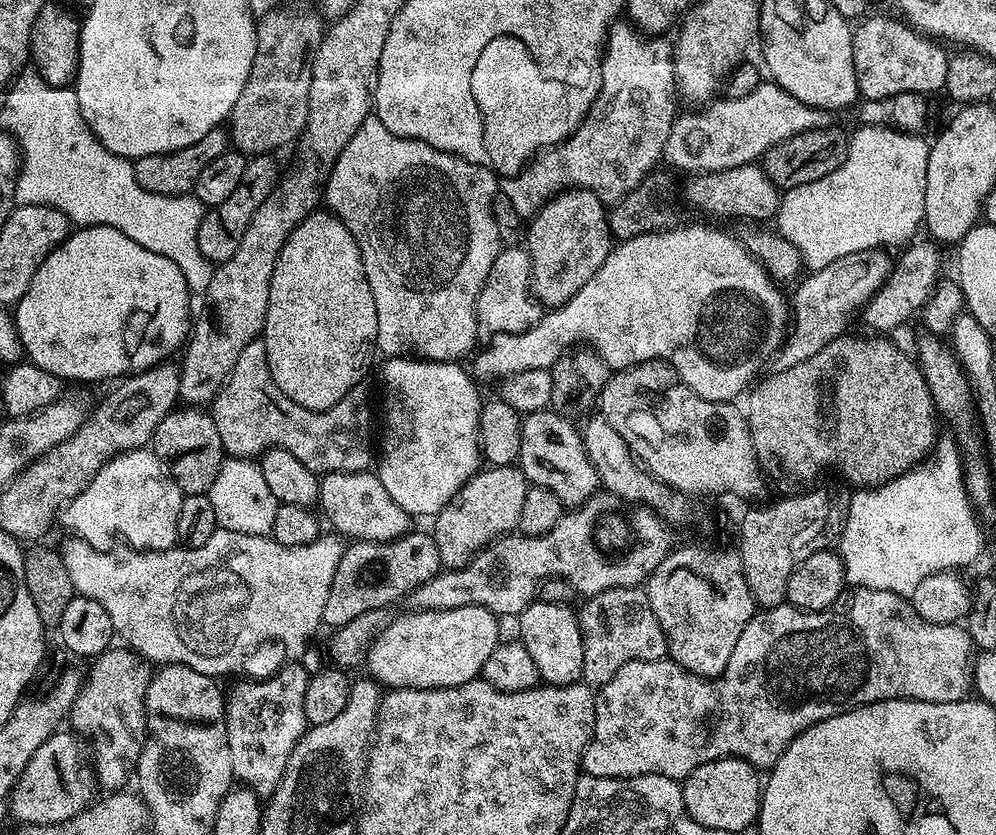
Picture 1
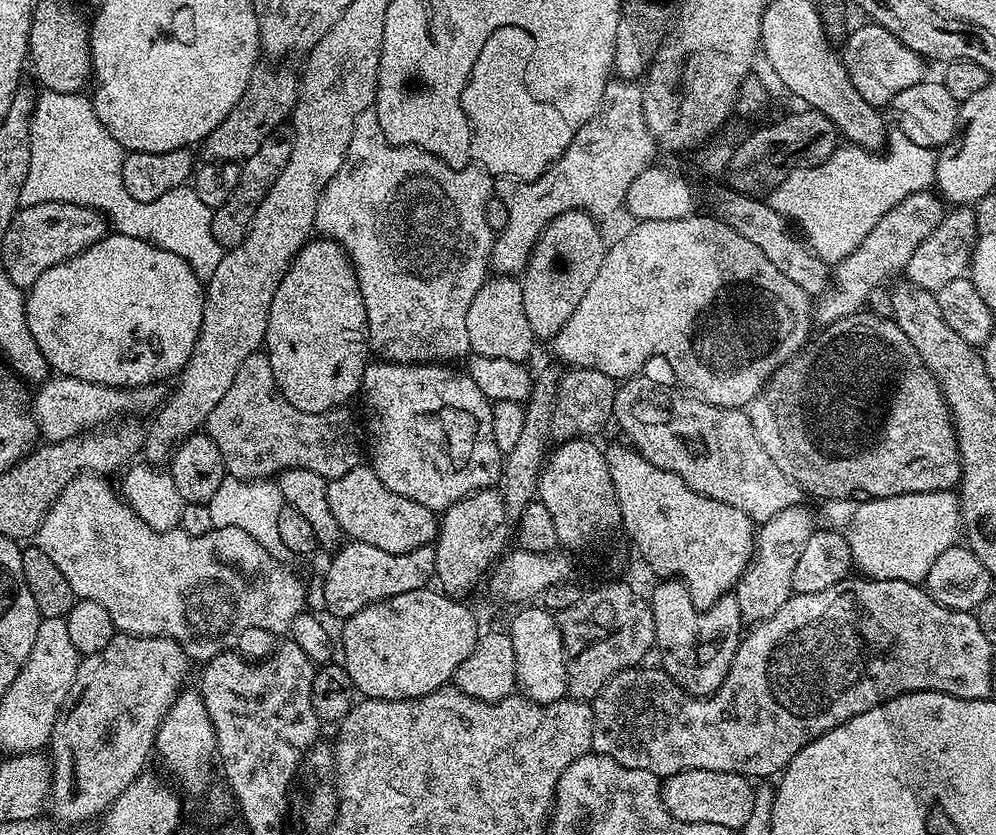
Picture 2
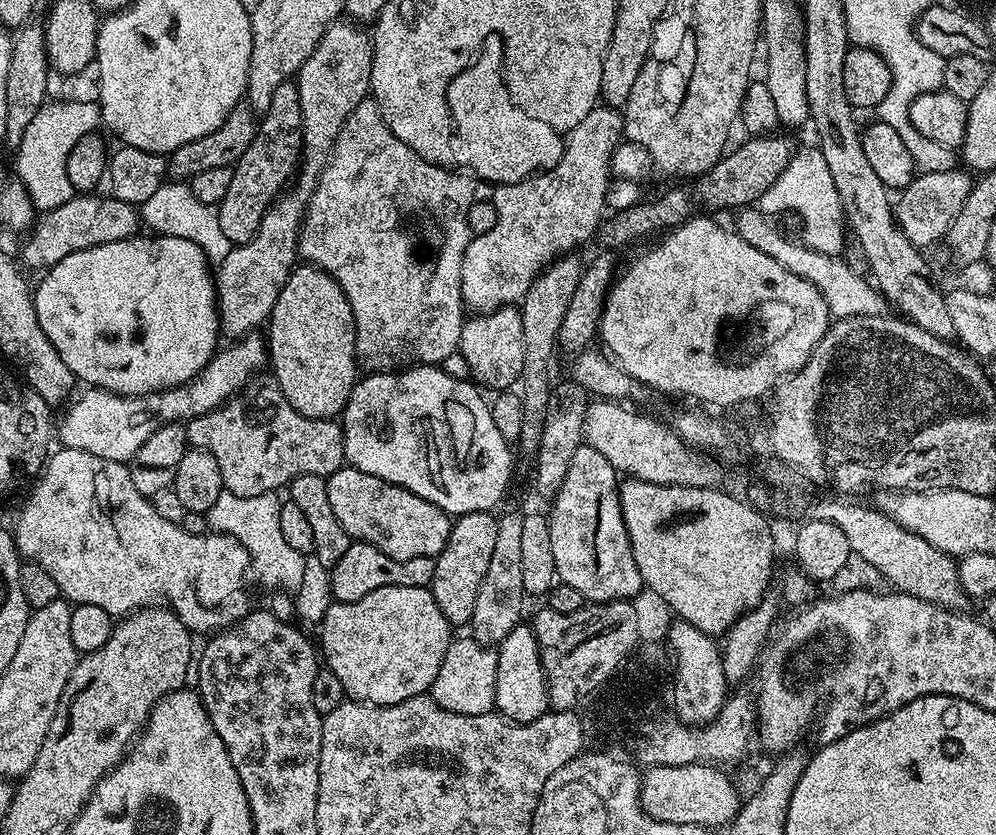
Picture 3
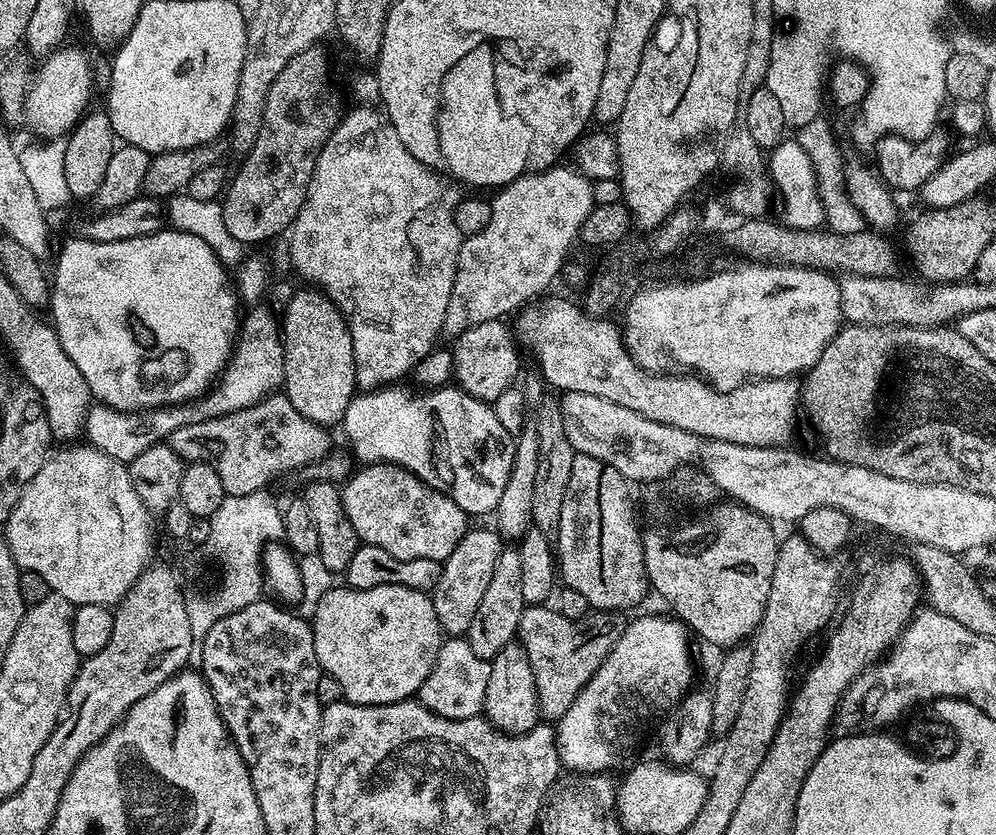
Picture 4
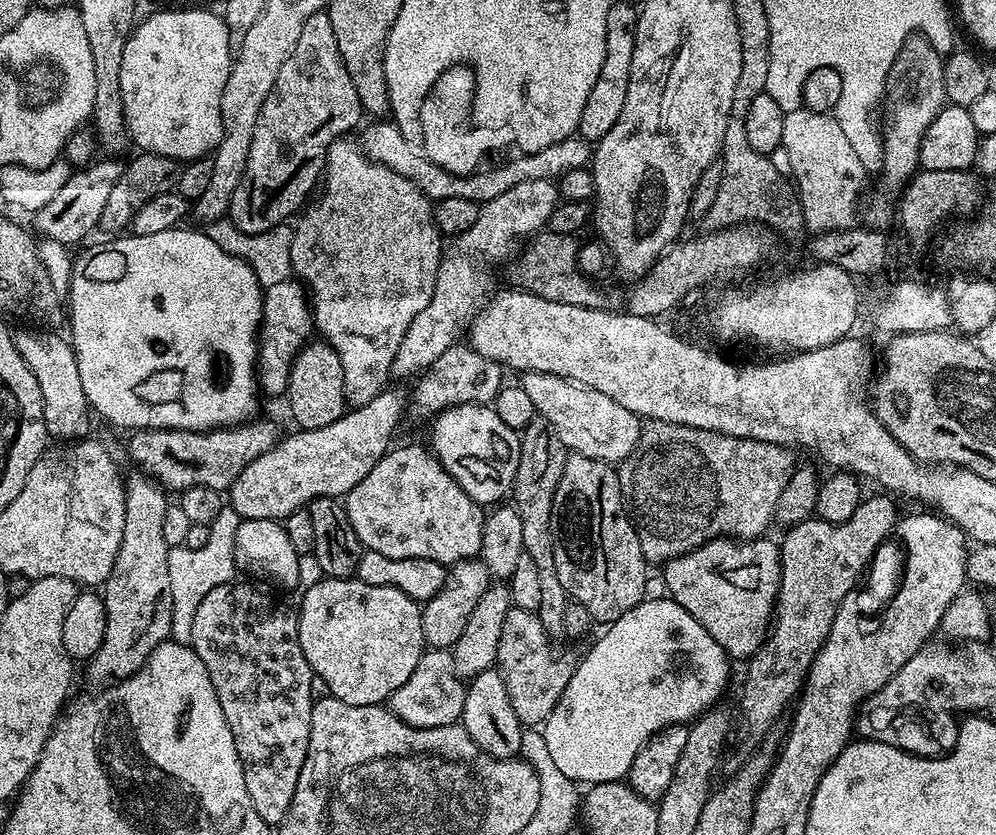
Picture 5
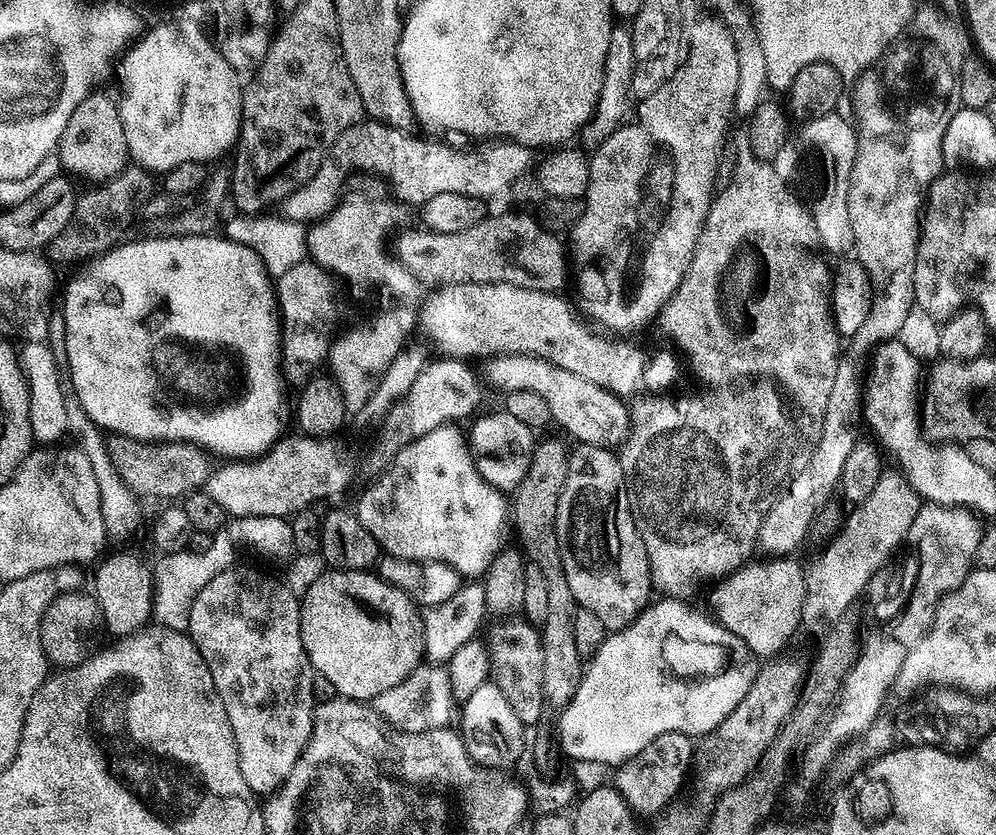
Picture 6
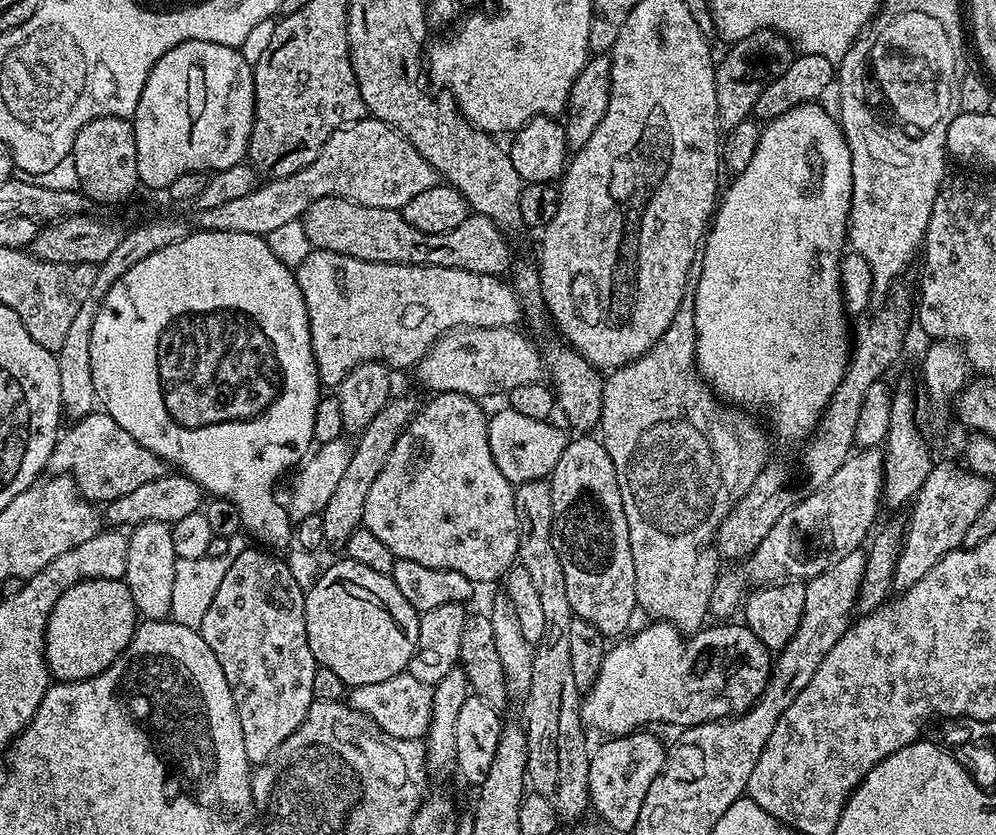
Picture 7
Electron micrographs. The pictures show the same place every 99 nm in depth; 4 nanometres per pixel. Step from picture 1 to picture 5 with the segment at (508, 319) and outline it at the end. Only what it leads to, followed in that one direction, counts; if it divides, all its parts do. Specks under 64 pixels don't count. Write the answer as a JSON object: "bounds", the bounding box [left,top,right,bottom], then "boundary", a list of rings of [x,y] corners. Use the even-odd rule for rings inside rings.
{"bounds":[410,342,505,417],"boundary":[[[457,342],[452,344],[448,350],[436,362],[427,368],[415,381],[416,389],[413,387],[410,392],[410,412],[416,416],[435,417],[441,412],[445,412],[448,408],[453,408],[459,404],[486,404],[491,405],[499,394],[502,385],[505,383],[505,369],[490,358],[484,358],[482,354],[478,354],[478,350],[474,350],[471,344],[467,342]]]}

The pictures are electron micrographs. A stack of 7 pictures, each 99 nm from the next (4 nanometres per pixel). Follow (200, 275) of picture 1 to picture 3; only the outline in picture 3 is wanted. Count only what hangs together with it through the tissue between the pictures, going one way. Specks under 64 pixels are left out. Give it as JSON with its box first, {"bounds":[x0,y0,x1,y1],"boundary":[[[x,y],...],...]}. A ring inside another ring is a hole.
{"bounds":[15,100,234,266],"boundary":[[[60,100],[57,104],[45,103],[38,114],[34,114],[34,122],[26,126],[26,134],[20,147],[15,149],[15,175],[24,184],[30,194],[30,202],[38,210],[47,210],[62,206],[62,202],[71,200],[74,191],[67,178],[68,152],[86,135],[95,133],[101,127],[100,106],[92,100]],[[165,182],[155,191],[154,196],[149,198],[144,204],[139,205],[138,211],[140,219],[145,225],[148,224],[153,233],[161,236],[173,236],[174,238],[186,238],[186,242],[194,242],[208,255],[209,261],[213,265],[219,266],[230,254],[234,245],[230,238],[222,231],[222,226],[218,222],[218,214],[213,205],[194,198],[191,187],[184,182]]]}

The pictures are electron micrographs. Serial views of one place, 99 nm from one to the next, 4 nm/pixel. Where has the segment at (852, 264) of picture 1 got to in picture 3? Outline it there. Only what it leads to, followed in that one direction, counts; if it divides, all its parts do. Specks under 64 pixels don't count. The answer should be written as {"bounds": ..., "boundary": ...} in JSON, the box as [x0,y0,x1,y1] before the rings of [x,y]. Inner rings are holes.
{"bounds":[894,168,974,248],"boundary":[[[960,168],[919,173],[899,193],[900,198],[894,204],[894,215],[897,224],[913,245],[927,248],[926,246],[936,241],[939,243],[945,237],[972,190],[974,180],[967,174],[970,175]]]}

